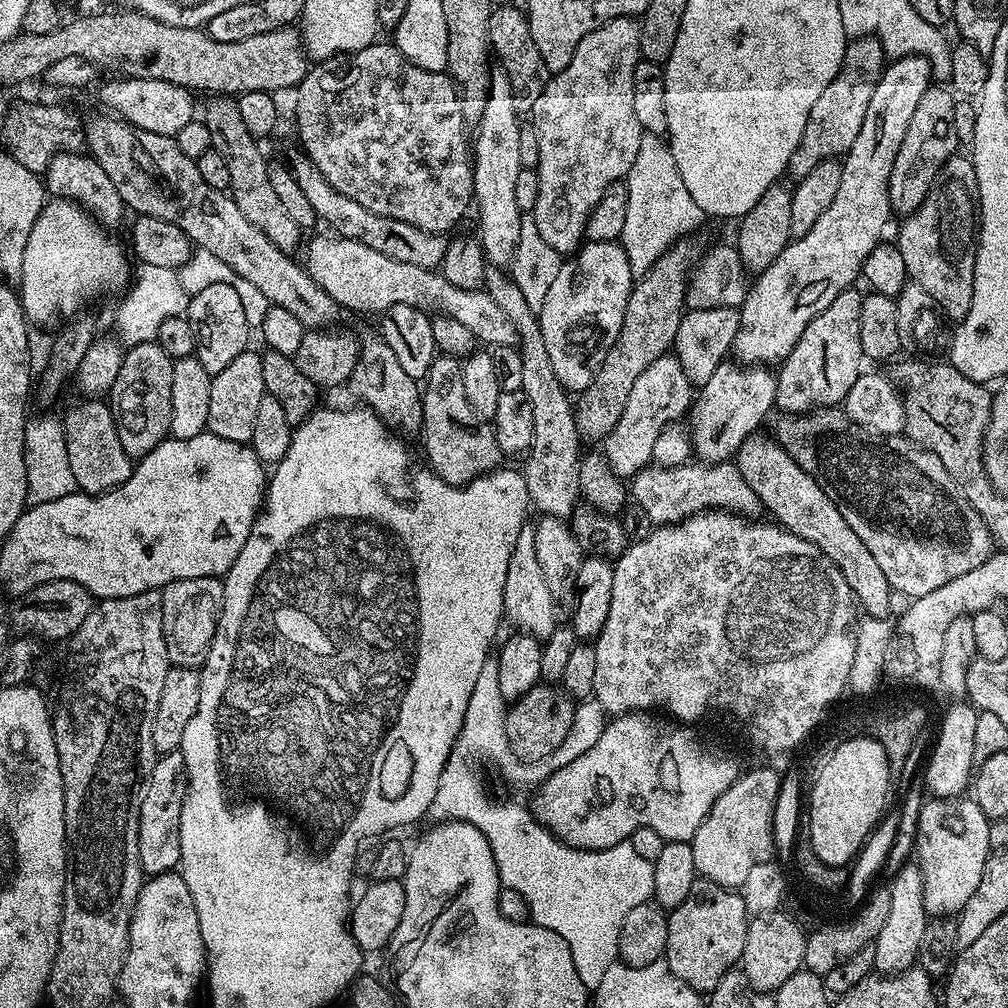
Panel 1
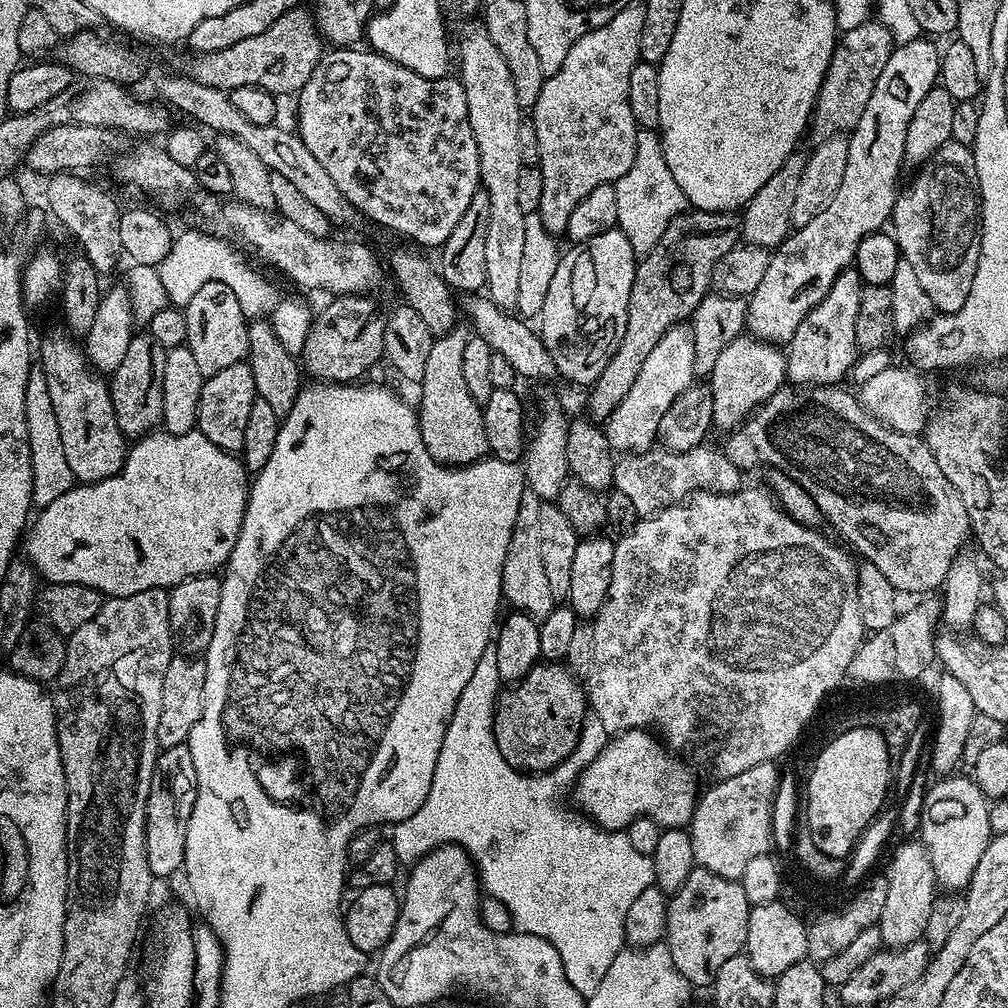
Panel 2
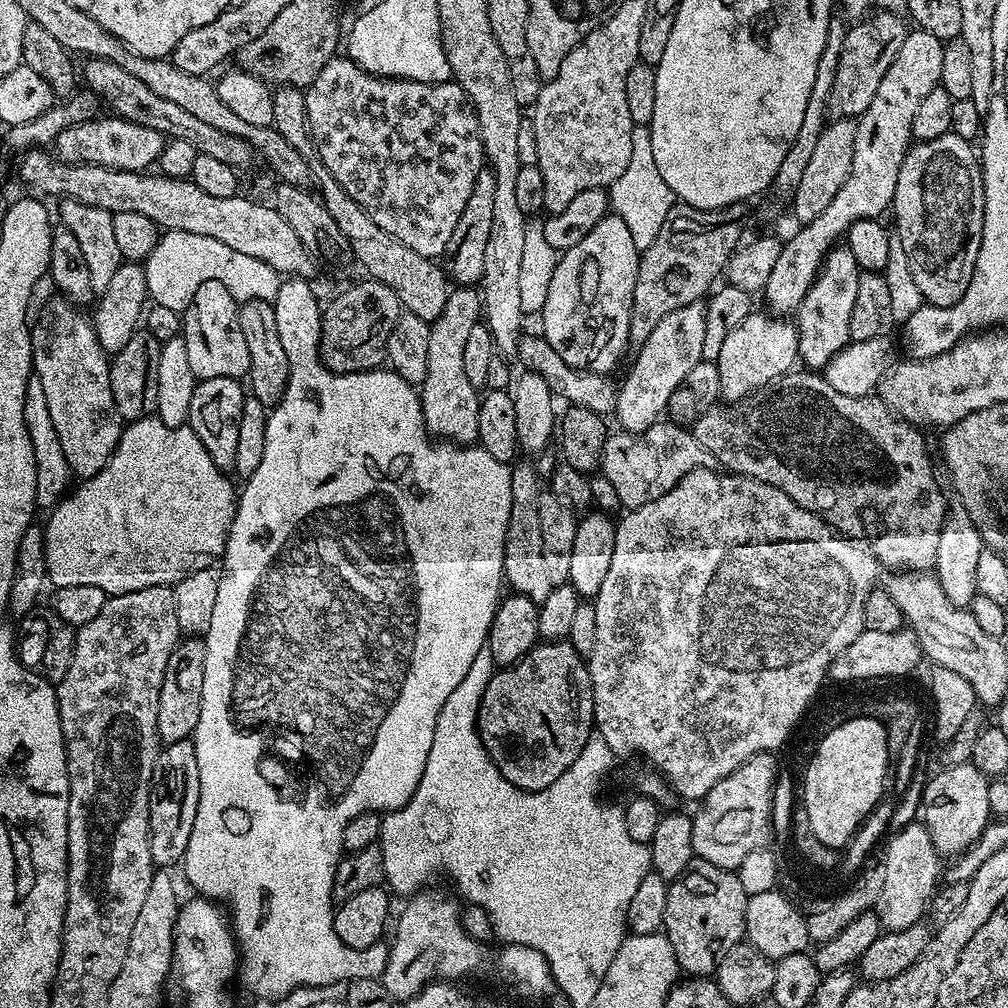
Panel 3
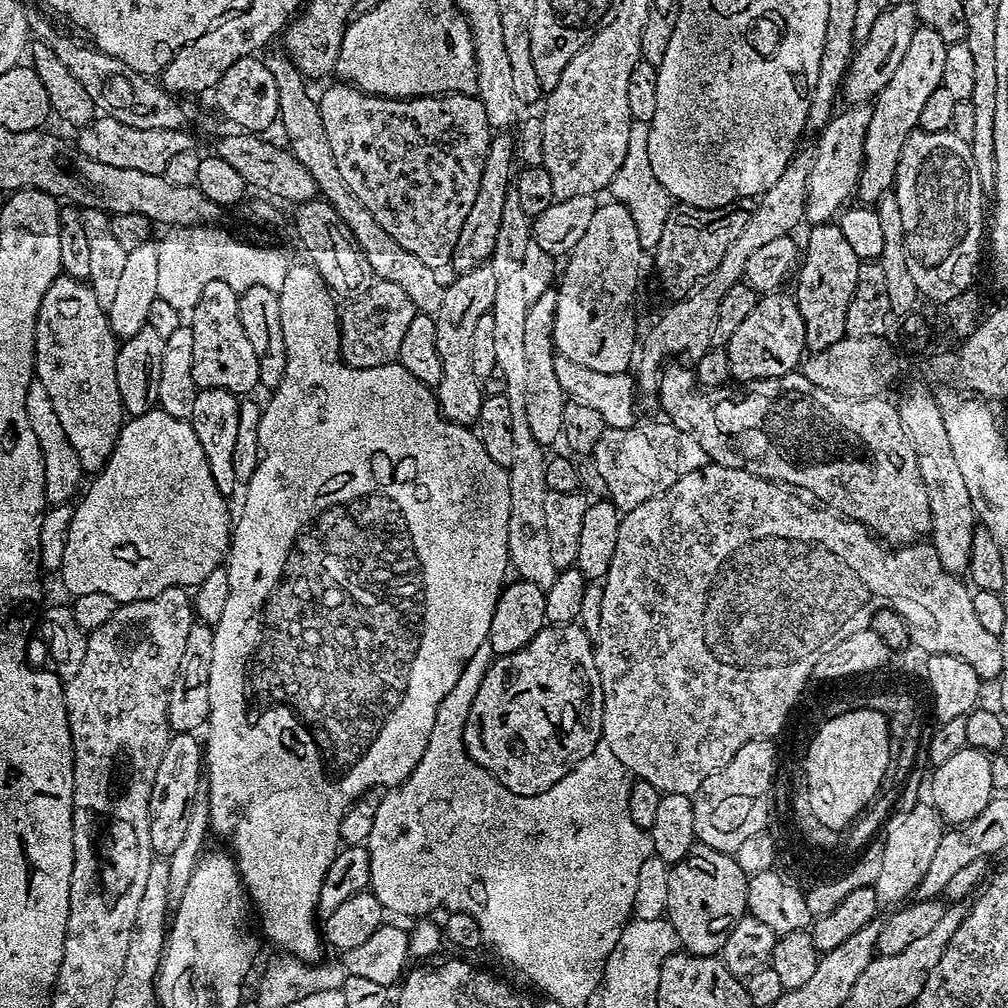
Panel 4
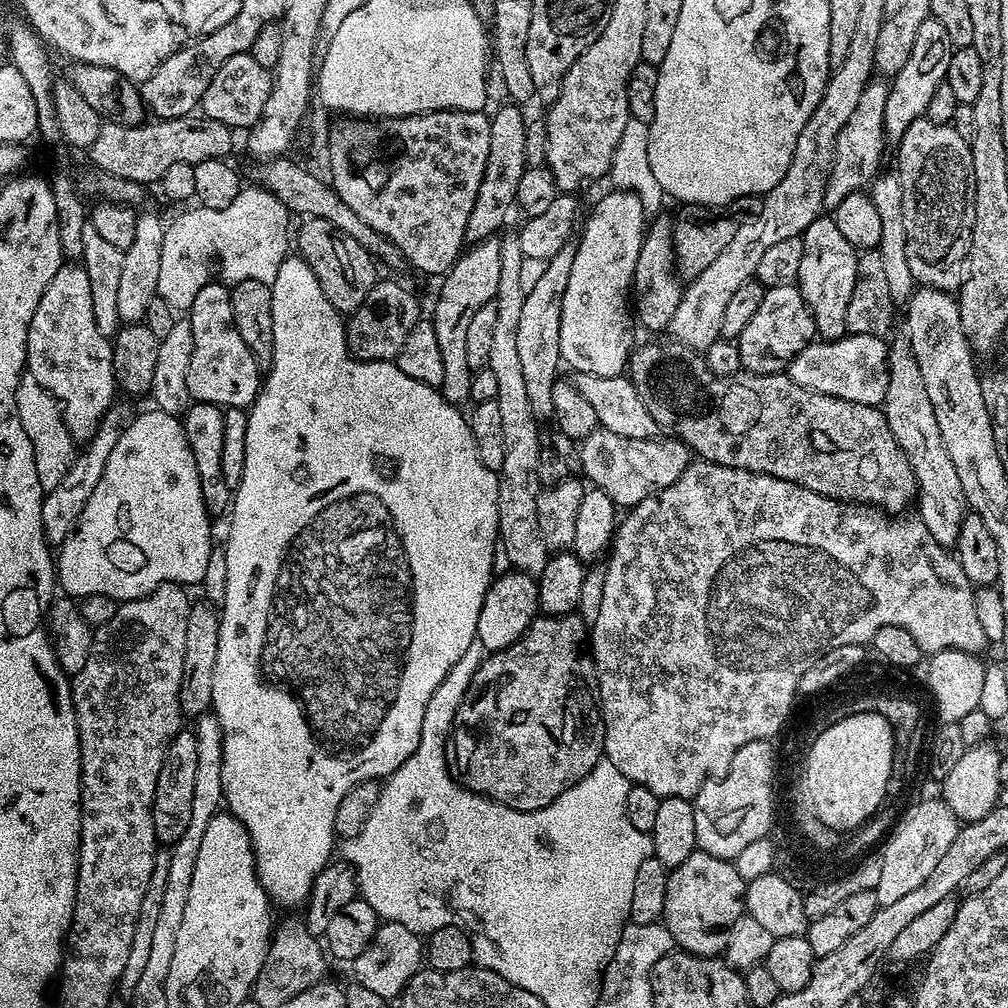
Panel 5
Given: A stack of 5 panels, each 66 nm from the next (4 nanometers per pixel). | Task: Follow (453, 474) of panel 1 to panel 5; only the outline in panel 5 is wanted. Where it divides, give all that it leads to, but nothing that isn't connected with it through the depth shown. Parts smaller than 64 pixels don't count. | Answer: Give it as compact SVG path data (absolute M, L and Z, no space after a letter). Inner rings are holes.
M483 240L459 256L439 281L440 293L437 294L436 305L430 313L434 335L438 340L438 351L442 354L442 382L438 391L455 406L468 400L472 385L473 369L466 362L466 330L470 326L470 318L474 318L474 314L482 310L482 306L495 301L499 265L500 240Z

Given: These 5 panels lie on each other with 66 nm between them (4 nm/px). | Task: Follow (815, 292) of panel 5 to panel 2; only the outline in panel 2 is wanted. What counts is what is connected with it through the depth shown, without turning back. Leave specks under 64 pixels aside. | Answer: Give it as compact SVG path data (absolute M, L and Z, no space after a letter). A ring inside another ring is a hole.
M849 266L834 278L834 286L826 290L822 299L798 322L794 338L786 345L787 379L796 386L827 384L836 386L844 375L853 371L858 359L854 338L854 322L858 322L858 302L861 301L864 284L855 267Z

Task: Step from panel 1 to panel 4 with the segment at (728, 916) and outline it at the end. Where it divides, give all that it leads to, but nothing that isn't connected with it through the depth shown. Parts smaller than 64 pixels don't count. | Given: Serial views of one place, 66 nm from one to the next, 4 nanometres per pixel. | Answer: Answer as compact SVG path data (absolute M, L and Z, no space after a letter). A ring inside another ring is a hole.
M689 855L687 860L681 860L678 864L671 865L668 874L668 906L666 919L676 933L679 947L683 951L703 958L712 958L723 949L728 940L728 933L732 927L740 923L742 917L748 912L748 886L749 877L740 872L740 867L734 862L728 865L715 864L707 855Z

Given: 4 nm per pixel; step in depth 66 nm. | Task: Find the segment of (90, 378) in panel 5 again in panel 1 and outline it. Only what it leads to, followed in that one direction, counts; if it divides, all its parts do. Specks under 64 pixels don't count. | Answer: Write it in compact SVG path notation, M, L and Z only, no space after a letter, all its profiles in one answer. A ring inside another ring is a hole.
M84 398L79 402L81 404L74 405L62 416L66 454L70 454L70 470L74 474L77 489L90 496L98 496L101 492L122 486L122 482L130 478L134 460L126 454L126 450L122 450L122 442L118 442L118 430L111 407L100 398Z

